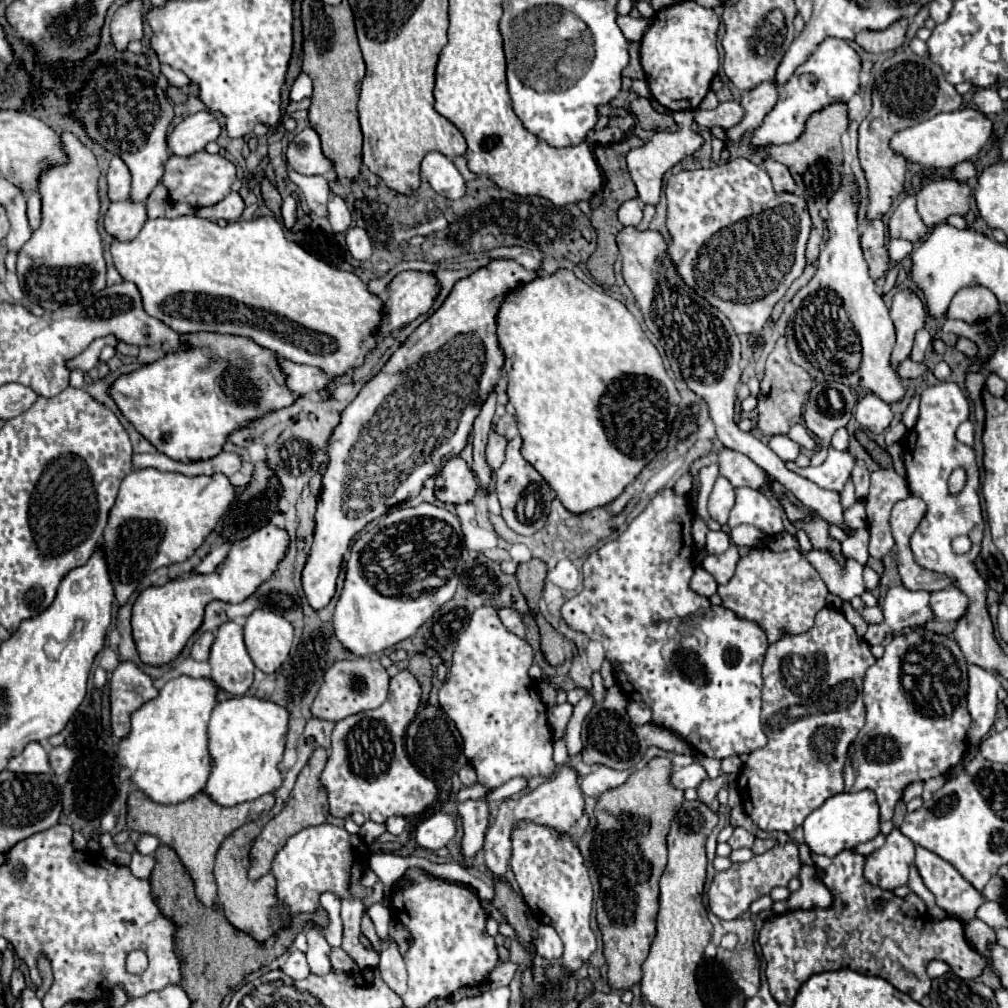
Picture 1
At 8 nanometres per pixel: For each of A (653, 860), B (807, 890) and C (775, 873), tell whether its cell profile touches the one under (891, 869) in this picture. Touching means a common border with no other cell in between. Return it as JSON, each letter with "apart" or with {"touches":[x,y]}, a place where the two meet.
{"A":"apart","B":"apart","C":"apart"}

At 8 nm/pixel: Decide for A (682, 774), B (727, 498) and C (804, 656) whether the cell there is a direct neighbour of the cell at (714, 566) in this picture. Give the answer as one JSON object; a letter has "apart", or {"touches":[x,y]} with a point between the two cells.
{"A":"apart","B":"apart","C":"apart"}

